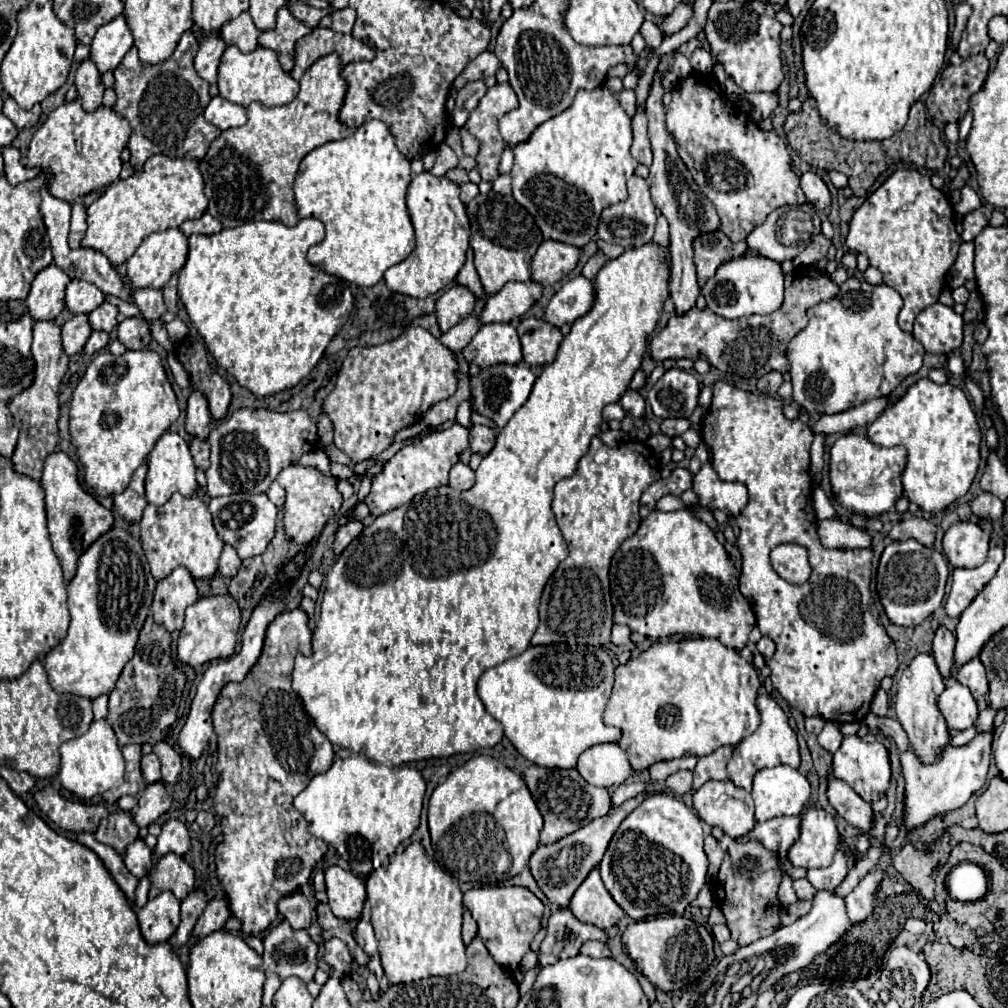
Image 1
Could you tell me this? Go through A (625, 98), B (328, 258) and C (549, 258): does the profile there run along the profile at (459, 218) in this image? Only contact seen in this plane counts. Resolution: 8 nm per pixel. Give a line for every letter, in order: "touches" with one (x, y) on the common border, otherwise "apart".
A: apart
B: touches (413, 230)
C: apart

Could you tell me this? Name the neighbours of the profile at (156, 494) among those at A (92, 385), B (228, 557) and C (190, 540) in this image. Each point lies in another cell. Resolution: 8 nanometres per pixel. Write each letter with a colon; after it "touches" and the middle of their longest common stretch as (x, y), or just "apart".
A: touches (153, 446)
B: apart
C: touches (170, 497)

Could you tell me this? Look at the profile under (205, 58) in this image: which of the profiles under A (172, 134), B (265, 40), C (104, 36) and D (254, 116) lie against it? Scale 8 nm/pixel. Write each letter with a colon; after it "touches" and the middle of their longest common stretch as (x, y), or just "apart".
A: touches (194, 66)
B: apart
C: apart
D: apart

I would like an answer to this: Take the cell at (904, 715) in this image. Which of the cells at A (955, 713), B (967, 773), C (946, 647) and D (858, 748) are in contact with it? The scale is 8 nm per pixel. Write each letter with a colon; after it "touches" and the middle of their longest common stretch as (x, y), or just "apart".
A: touches (939, 707)
B: touches (912, 750)
C: touches (937, 667)
D: apart

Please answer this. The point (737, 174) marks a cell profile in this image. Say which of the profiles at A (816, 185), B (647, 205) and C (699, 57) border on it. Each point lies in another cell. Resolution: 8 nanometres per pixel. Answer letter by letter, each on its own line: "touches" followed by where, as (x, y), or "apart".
A: touches (802, 189)
B: apart
C: touches (701, 73)

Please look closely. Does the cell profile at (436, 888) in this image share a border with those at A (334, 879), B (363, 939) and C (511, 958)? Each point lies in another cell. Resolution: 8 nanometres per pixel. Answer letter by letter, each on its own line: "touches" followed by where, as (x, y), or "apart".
A: touches (365, 889)
B: touches (375, 937)
C: touches (462, 901)

